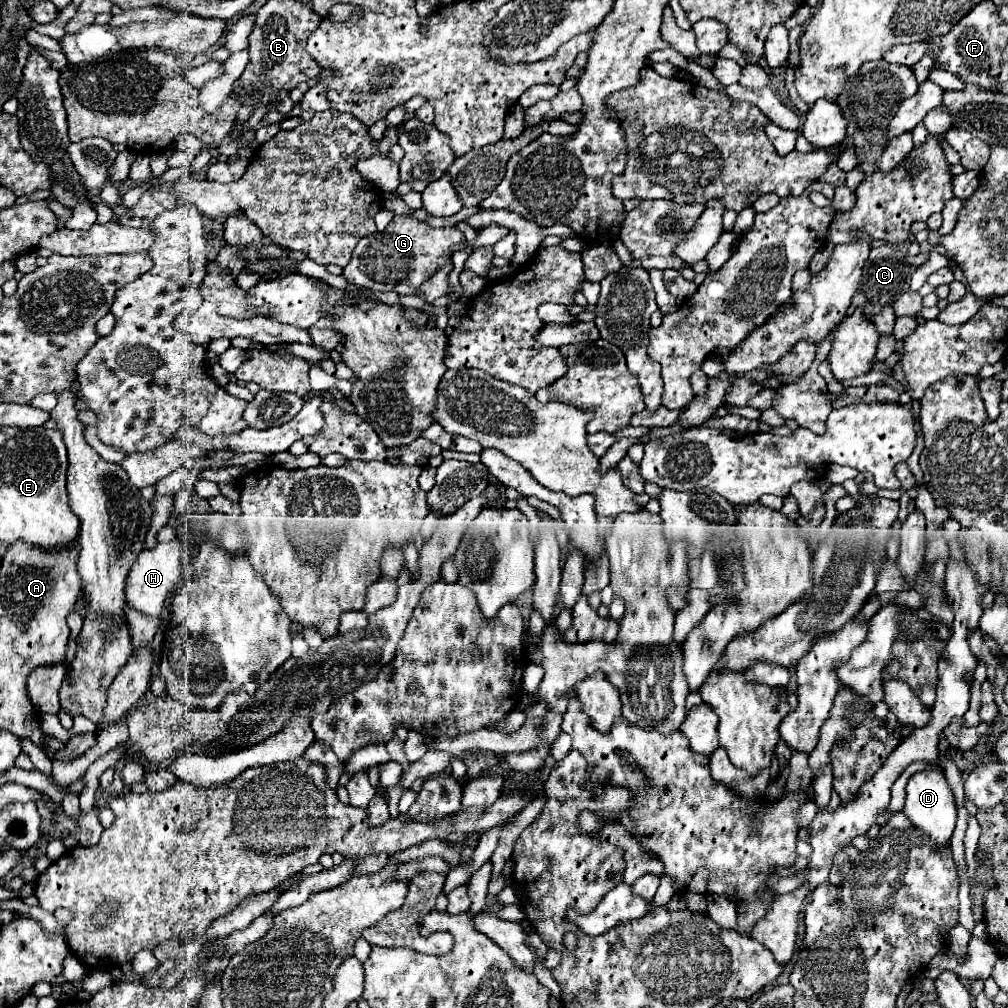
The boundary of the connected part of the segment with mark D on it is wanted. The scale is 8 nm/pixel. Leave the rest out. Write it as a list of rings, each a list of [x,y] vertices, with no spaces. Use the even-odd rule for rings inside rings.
[[[926,768],[922,772],[916,772],[910,776],[908,786],[906,786],[906,804],[902,810],[908,820],[926,832],[926,836],[936,844],[936,846],[948,846],[954,824],[956,824],[956,804],[954,804],[954,794],[950,786],[946,784],[946,778],[942,774],[942,768]]]

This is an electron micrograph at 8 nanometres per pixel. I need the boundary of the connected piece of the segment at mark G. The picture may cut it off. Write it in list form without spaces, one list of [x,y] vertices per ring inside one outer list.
[[[394,216],[382,234],[376,232],[360,238],[352,260],[344,268],[344,278],[358,286],[366,286],[366,278],[372,278],[374,282],[386,284],[386,288],[394,290],[396,294],[418,296],[420,286],[448,262],[450,250],[460,242],[464,242],[464,234],[456,226],[432,228],[416,218]]]

